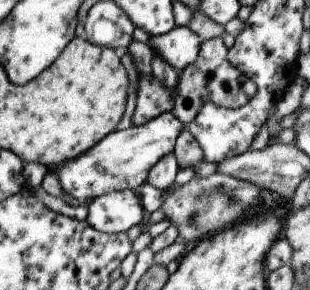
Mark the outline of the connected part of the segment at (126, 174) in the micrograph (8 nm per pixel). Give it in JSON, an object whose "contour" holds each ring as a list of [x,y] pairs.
{"contour":[[[163,112],[140,126],[128,126],[108,133],[86,152],[79,154],[54,172],[66,197],[84,202],[89,196],[128,189],[133,191],[145,182],[150,168],[163,156],[172,153],[175,140],[184,125],[172,114]]]}

